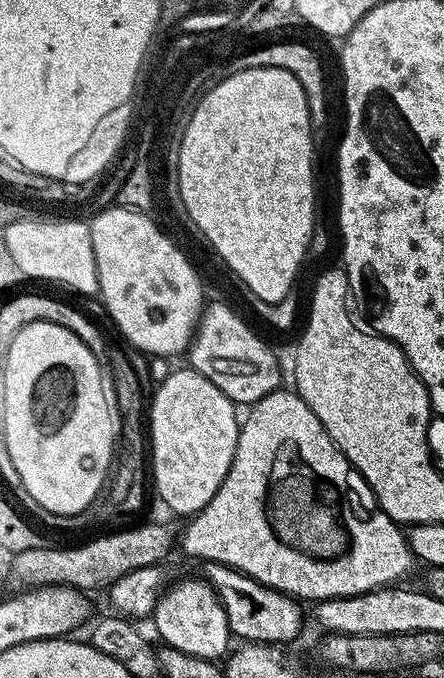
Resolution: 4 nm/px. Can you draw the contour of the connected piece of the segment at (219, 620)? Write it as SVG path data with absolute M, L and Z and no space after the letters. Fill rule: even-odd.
M204 578L184 580L171 588L172 585L156 604L154 621L156 620L157 634L164 639L163 643L169 648L177 648L203 660L219 661L229 651L230 633L226 610L217 598L216 591Z

